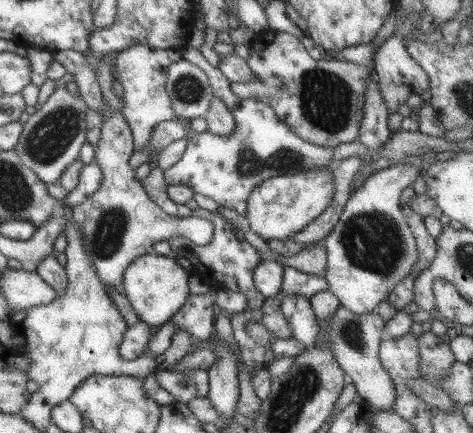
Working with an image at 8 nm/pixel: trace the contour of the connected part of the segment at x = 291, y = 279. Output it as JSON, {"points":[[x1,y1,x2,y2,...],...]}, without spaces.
{"points":[[291,266,284,267,282,286,282,296,299,294,309,299,318,292,329,290,325,276,313,276]]}

